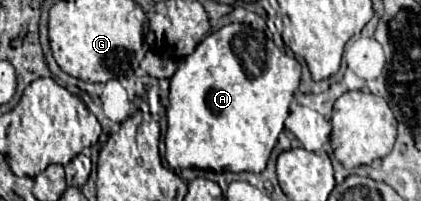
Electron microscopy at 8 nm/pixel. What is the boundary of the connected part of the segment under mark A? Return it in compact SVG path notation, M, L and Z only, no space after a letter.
M230 23L216 33L210 33L192 55L184 57L178 71L170 78L169 106L166 109L167 131L165 159L172 169L196 167L216 173L262 173L268 157L284 129L288 107L300 83L300 63L280 51L272 39L250 25Z

